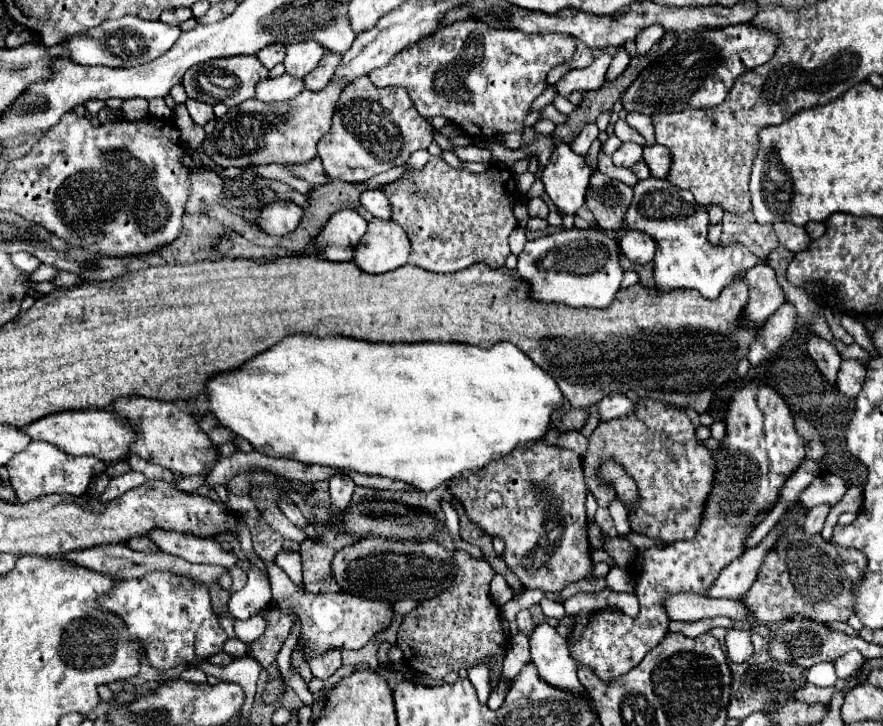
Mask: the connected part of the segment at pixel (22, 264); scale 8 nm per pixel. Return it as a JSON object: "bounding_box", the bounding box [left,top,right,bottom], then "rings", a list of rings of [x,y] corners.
{"bounding_box":[12,252,40,274],"rings":[[[16,252],[16,254],[12,254],[12,262],[14,262],[16,268],[20,268],[26,274],[34,272],[40,266],[40,260],[36,260],[36,256],[32,256],[28,252]]]}

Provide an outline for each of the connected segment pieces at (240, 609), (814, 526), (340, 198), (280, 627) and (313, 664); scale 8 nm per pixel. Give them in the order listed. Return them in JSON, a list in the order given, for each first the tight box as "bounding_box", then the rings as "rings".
[{"bounding_box":[228,564,270,620],"rings":[[[252,564],[252,570],[248,572],[248,582],[242,590],[232,592],[230,602],[228,602],[228,612],[230,616],[238,620],[252,618],[258,614],[266,602],[270,602],[270,586],[268,580],[262,576],[262,572]]]},{"bounding_box":[802,506,830,536],"rings":[[[814,506],[814,508],[808,512],[808,516],[806,516],[804,524],[802,524],[804,532],[806,532],[808,536],[820,534],[820,532],[822,532],[822,524],[824,524],[828,512],[830,512],[830,506]]]},{"bounding_box":[292,180,364,254],"rings":[[[330,180],[324,186],[316,186],[308,194],[308,204],[304,208],[304,216],[296,232],[292,232],[292,252],[302,254],[306,244],[320,234],[330,216],[342,208],[356,208],[360,192],[364,192],[364,184],[348,184],[340,180]]]},{"bounding_box":[250,604,296,668],"rings":[[[270,604],[266,608],[266,620],[268,620],[268,628],[266,628],[264,636],[260,640],[252,642],[252,648],[250,648],[250,656],[256,656],[256,660],[260,660],[260,664],[262,664],[262,668],[268,668],[276,660],[276,654],[282,648],[284,640],[288,638],[296,616],[280,614]]]},{"bounding_box":[308,650,342,680],"rings":[[[328,650],[328,652],[320,654],[320,656],[310,658],[308,664],[310,664],[310,670],[312,670],[312,674],[316,678],[326,680],[342,666],[342,656],[340,656],[340,650]]]}]

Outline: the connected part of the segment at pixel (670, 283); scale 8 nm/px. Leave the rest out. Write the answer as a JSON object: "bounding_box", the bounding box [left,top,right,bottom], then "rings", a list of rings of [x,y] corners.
{"bounding_box":[626,178,767,298],"rings":[[[646,178],[634,186],[634,200],[626,212],[628,230],[642,230],[656,242],[654,256],[654,286],[660,292],[672,288],[694,288],[704,298],[718,298],[720,292],[734,282],[740,272],[754,264],[764,264],[767,258],[754,256],[744,244],[710,244],[708,242],[708,212],[696,204],[688,190],[680,190],[660,178]]]}

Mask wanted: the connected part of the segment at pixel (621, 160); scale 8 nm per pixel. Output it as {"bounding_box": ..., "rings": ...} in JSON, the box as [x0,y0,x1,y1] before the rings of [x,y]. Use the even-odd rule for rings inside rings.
{"bounding_box":[612,142,642,168],"rings":[[[632,142],[622,144],[622,146],[612,154],[614,166],[626,166],[626,168],[630,168],[630,166],[634,166],[634,164],[640,162],[640,160],[642,160],[642,146],[632,144]]]}

